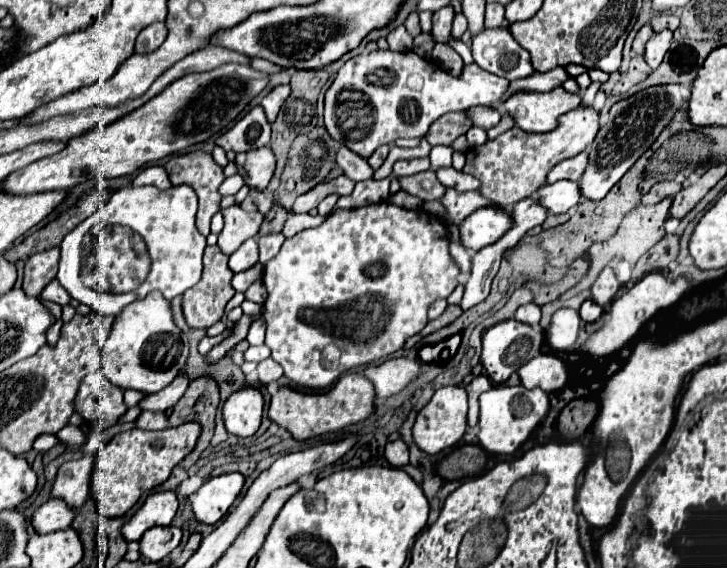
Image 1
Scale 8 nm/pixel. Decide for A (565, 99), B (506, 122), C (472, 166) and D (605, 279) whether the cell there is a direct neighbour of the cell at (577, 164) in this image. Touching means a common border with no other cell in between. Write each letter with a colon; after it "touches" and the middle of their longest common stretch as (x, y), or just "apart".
A: apart
B: apart
C: touches (562, 160)
D: apart

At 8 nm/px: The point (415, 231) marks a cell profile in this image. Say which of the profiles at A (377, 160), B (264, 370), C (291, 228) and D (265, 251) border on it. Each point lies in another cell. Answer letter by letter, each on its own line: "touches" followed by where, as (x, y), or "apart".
A: apart
B: touches (278, 364)
C: touches (308, 228)
D: touches (276, 253)

